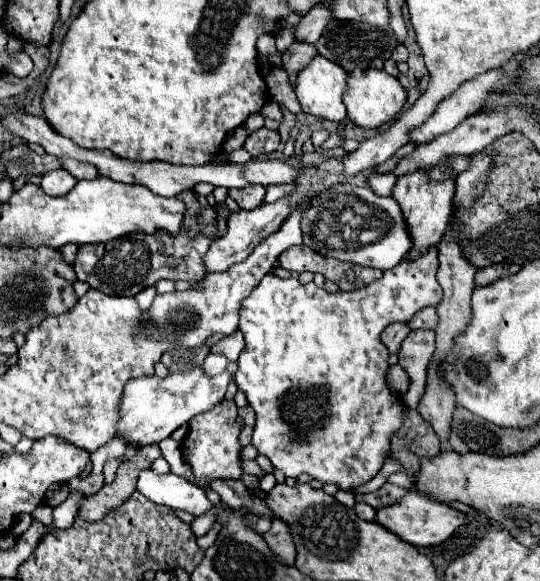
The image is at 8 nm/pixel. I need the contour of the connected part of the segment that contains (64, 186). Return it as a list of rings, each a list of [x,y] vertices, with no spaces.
[[[51,170],[51,172],[43,174],[43,178],[41,178],[41,188],[43,188],[49,196],[63,196],[63,194],[67,194],[75,184],[77,184],[77,178],[71,176],[67,170]]]

